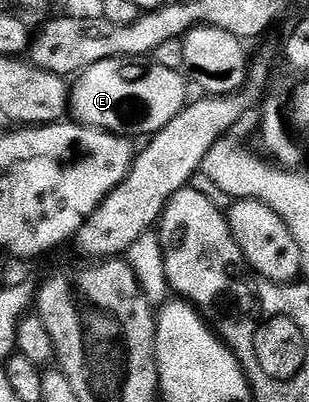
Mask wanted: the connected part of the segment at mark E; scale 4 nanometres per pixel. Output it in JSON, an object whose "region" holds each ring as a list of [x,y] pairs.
{"region":[[[108,59],[99,61],[99,65],[91,65],[76,76],[71,87],[71,115],[76,122],[84,123],[86,127],[98,127],[100,131],[110,131],[112,135],[148,137],[179,117],[186,103],[190,102],[189,91],[190,84],[181,71],[163,69],[163,65],[141,59]]]}

